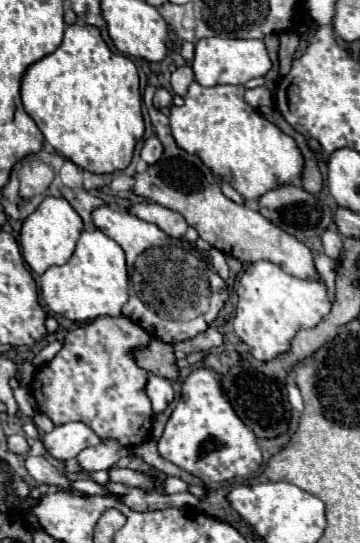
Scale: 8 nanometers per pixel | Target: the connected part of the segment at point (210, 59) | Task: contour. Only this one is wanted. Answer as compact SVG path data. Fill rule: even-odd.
M203 38L195 44L195 80L201 86L217 84L245 84L251 78L265 76L271 68L263 40L237 38Z

